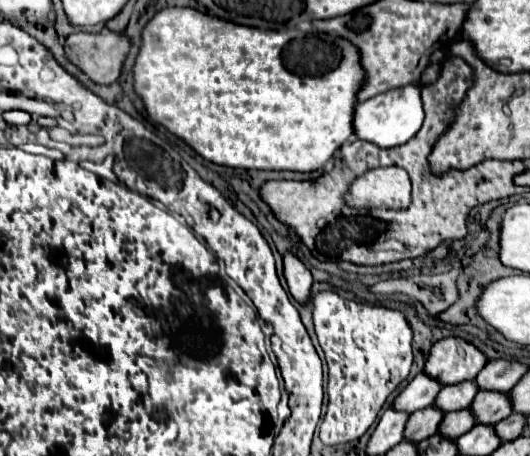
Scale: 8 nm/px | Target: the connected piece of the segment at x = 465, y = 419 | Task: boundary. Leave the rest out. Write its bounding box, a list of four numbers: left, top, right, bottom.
[439,408,475,440]

